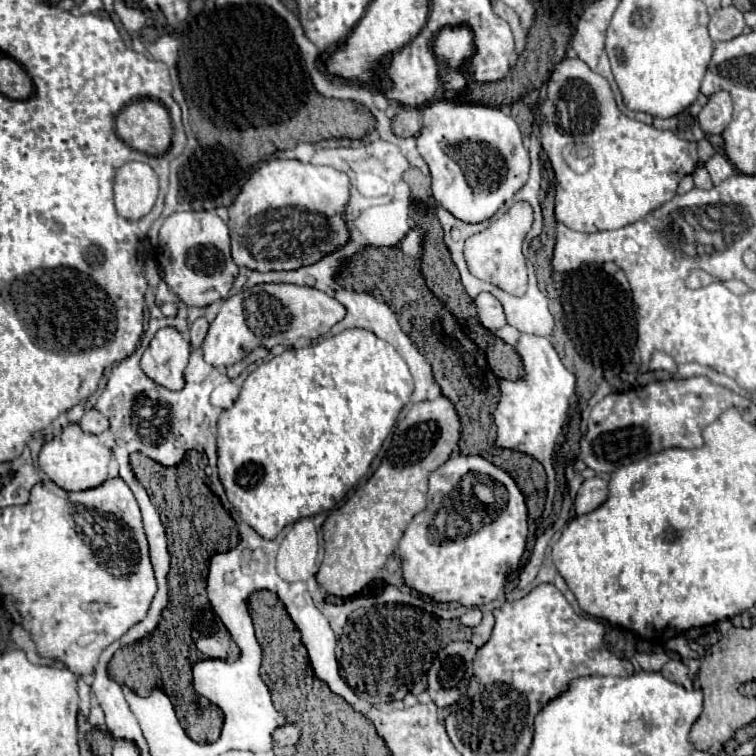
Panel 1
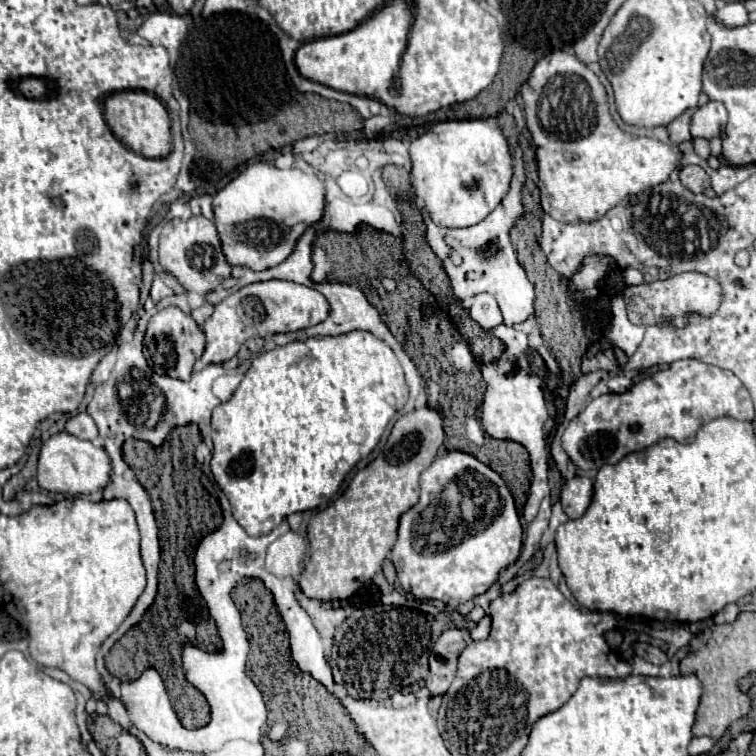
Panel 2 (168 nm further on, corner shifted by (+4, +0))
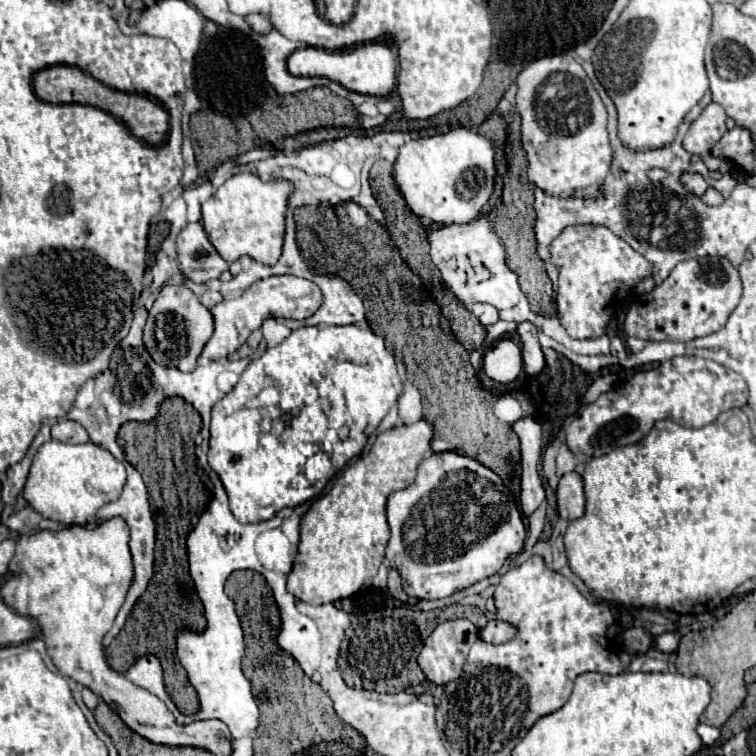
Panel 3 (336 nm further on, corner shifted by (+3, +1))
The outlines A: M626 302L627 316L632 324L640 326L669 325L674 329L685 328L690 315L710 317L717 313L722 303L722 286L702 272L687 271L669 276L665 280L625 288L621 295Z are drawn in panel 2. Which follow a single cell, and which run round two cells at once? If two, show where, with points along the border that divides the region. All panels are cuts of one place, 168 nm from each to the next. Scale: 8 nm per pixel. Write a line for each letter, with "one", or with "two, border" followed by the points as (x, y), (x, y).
A: one

